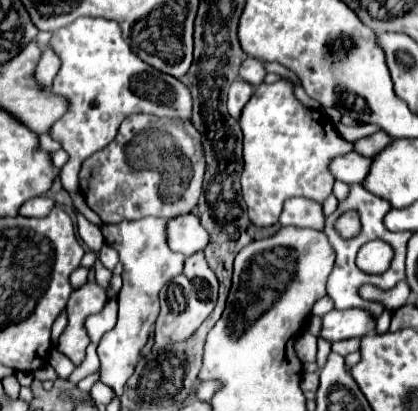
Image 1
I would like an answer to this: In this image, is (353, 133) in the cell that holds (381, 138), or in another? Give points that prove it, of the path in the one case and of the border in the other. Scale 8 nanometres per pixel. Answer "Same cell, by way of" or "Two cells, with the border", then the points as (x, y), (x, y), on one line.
Two cells, with the border (353, 142), (357, 141), (357, 139), (362, 139), (363, 137), (372, 135), (373, 133), (376, 133), (380, 130)

